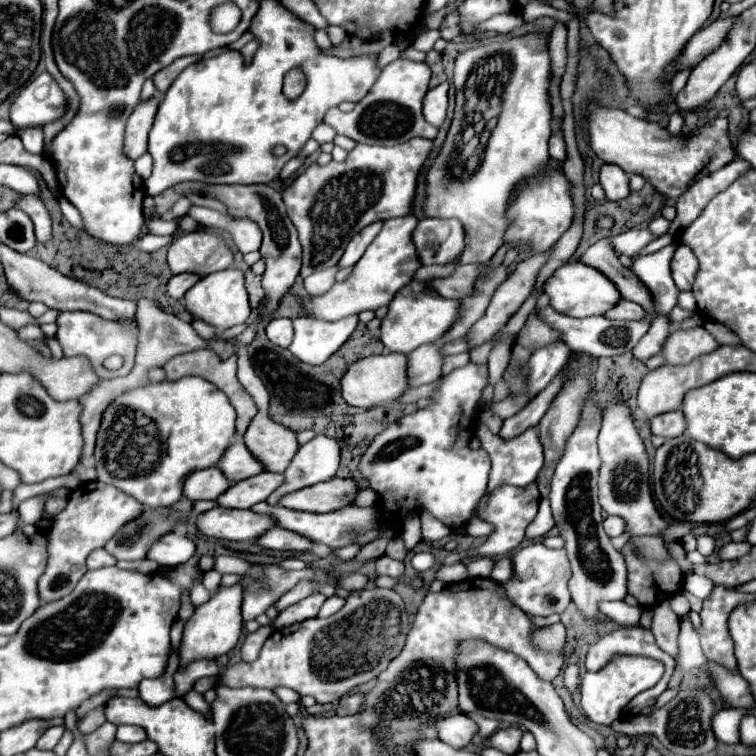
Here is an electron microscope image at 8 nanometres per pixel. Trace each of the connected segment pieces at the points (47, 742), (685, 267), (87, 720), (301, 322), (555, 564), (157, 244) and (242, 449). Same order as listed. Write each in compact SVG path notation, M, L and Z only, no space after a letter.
M52 726L52 728L48 728L40 736L40 740L36 742L36 748L38 750L52 750L54 744L58 744L58 740L62 738L62 732L64 732L64 726Z
M688 246L676 248L670 268L672 268L672 278L678 290L690 290L694 274L696 274L696 256L692 256L692 250Z
M96 708L96 710L88 712L88 714L78 722L78 730L80 730L82 734L86 734L86 732L96 730L96 728L98 728L100 724L104 724L104 722L106 722L104 710L102 710L102 708Z
M358 314L328 322L314 316L302 316L294 320L294 342L290 352L312 366L324 364L354 332L358 326Z
M530 544L526 548L520 548L514 558L514 576L510 582L502 584L506 590L506 596L522 608L526 614L562 614L566 606L570 604L570 592L568 592L568 580L570 580L570 562L564 550L550 550L544 544Z
M146 234L142 240L138 240L136 244L132 244L132 248L134 248L134 250L140 250L140 252L158 252L160 248L168 246L172 240L174 240L174 234L170 234L170 236Z
M242 442L226 448L224 456L220 458L220 462L216 466L232 482L246 480L246 478L250 478L262 470L262 464L254 460L254 456L248 452L248 448Z

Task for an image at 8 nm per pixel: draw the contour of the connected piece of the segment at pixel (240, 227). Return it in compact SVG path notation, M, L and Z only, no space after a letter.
M232 218L230 222L226 222L224 230L228 230L232 234L232 240L242 254L248 254L248 252L260 248L262 234L260 234L260 228L256 228L256 224L252 224L252 220Z

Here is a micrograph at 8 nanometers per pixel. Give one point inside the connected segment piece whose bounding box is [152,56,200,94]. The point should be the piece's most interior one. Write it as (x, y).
(163, 79)

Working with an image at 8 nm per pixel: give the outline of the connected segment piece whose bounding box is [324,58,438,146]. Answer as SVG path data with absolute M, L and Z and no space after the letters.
M398 58L396 62L388 64L382 70L376 84L356 104L352 112L340 112L338 108L332 108L326 112L324 122L330 124L338 134L348 136L362 144L392 146L396 142L406 142L416 136L436 138L438 130L432 124L428 124L422 114L422 102L430 88L430 78L432 78L432 70L428 64Z

